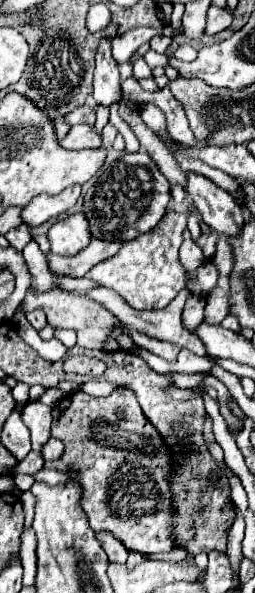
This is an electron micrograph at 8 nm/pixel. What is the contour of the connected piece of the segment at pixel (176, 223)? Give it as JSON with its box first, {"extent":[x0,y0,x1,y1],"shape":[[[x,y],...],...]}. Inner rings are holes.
{"extent":[89,209,187,309],"shape":[[[167,209],[165,219],[157,227],[121,247],[117,255],[97,263],[89,271],[89,277],[99,285],[117,291],[135,309],[165,309],[177,293],[185,287],[185,269],[179,263],[179,247],[183,243],[181,233],[187,227],[187,215]]]}

